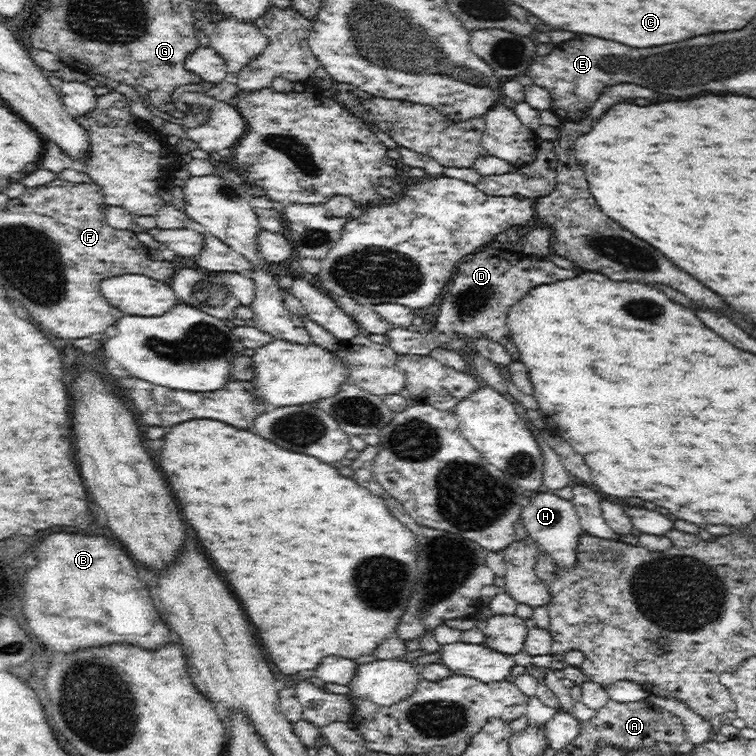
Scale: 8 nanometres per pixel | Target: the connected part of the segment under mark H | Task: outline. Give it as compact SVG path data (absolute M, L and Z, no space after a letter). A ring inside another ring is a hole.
M550 491L536 494L524 502L520 517L520 522L528 531L528 536L540 544L541 550L546 551L549 558L552 558L557 566L561 568L574 568L576 566L576 562L578 562L577 546L582 529L580 521L578 521L578 513L576 513L574 504L570 500L564 500Z

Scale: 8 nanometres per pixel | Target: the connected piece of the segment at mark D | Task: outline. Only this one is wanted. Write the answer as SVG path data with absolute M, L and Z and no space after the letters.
M502 243L488 244L464 260L453 274L451 284L439 306L434 327L427 332L408 330L394 326L386 336L396 354L430 355L440 346L461 343L462 338L491 338L502 345L513 360L520 360L520 354L510 338L507 318L509 309L529 290L541 284L553 283L564 278L574 278L574 269L564 269L552 262L551 254L532 258L523 251L513 251Z

